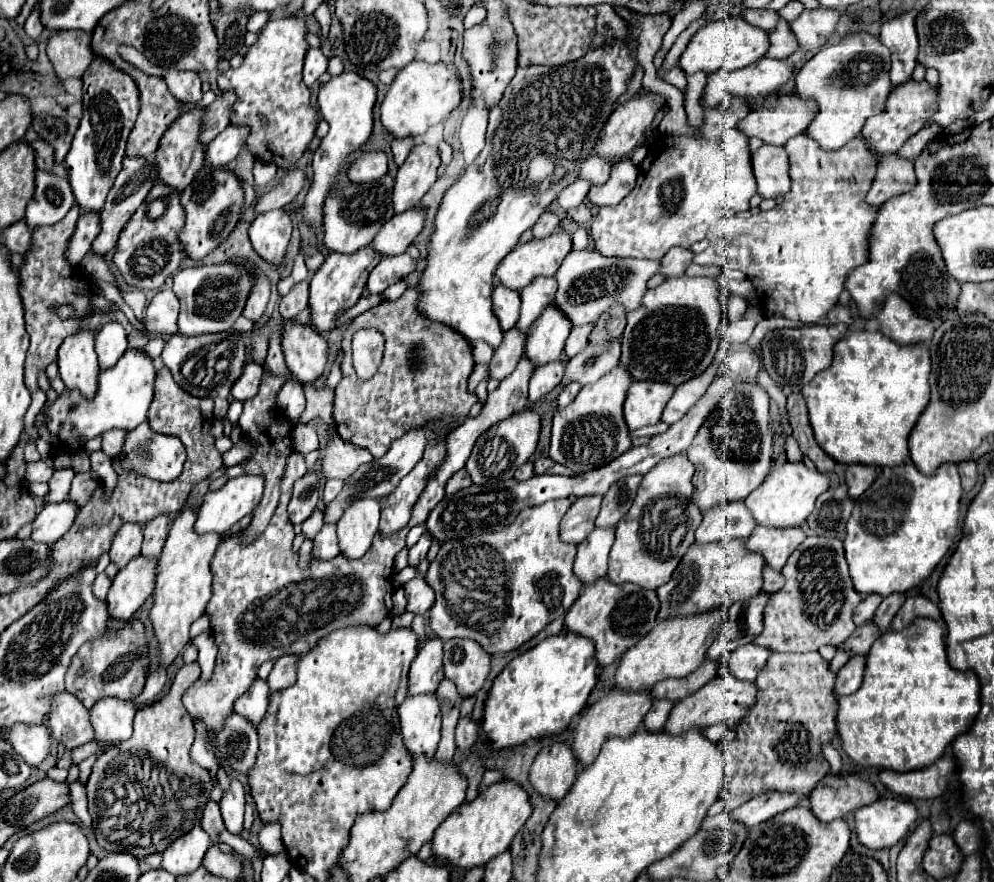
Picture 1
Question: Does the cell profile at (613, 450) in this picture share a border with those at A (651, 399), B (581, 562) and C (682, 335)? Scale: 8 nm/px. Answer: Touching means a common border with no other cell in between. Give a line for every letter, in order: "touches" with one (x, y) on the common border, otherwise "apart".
A: touches (622, 408)
B: apart
C: touches (626, 371)

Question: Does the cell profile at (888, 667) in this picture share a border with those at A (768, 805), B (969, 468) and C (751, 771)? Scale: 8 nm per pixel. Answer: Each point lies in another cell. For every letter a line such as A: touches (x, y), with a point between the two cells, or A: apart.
A: apart
B: apart
C: touches (835, 718)

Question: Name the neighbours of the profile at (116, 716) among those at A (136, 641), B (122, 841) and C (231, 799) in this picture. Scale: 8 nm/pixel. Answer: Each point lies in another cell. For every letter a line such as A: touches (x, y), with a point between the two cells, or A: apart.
A: touches (108, 696)
B: touches (132, 729)
C: apart

